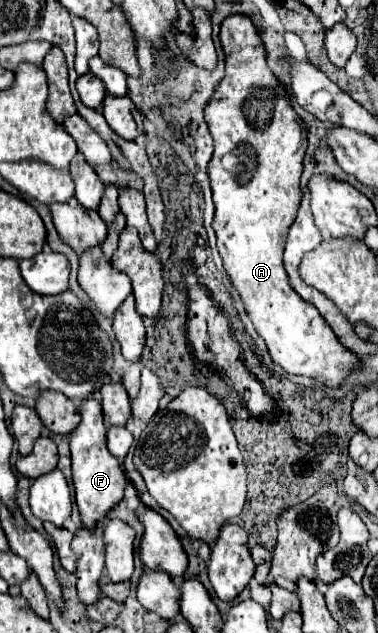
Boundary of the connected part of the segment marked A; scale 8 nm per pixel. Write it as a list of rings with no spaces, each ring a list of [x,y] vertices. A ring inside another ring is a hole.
[[[228,16],[220,28],[220,42],[230,44],[226,50],[226,76],[216,86],[216,92],[204,114],[214,138],[214,156],[208,164],[208,174],[216,206],[214,230],[218,236],[218,252],[222,256],[224,270],[232,286],[238,290],[256,332],[266,342],[270,358],[288,374],[316,378],[330,388],[342,388],[344,380],[360,368],[360,358],[342,346],[318,310],[292,290],[282,266],[286,236],[292,222],[296,220],[296,210],[302,198],[300,176],[302,160],[306,154],[304,122],[294,112],[286,92],[280,88],[278,80],[266,66],[266,52],[260,34],[248,16]]]

